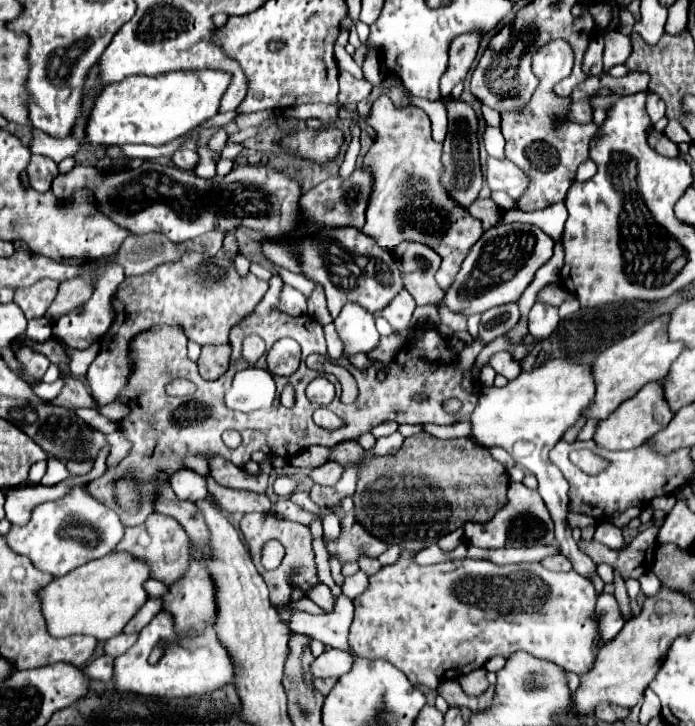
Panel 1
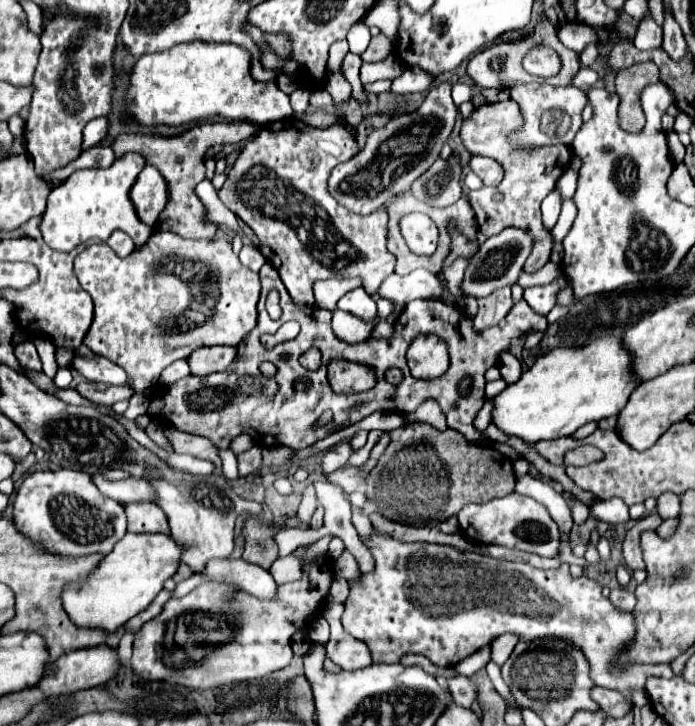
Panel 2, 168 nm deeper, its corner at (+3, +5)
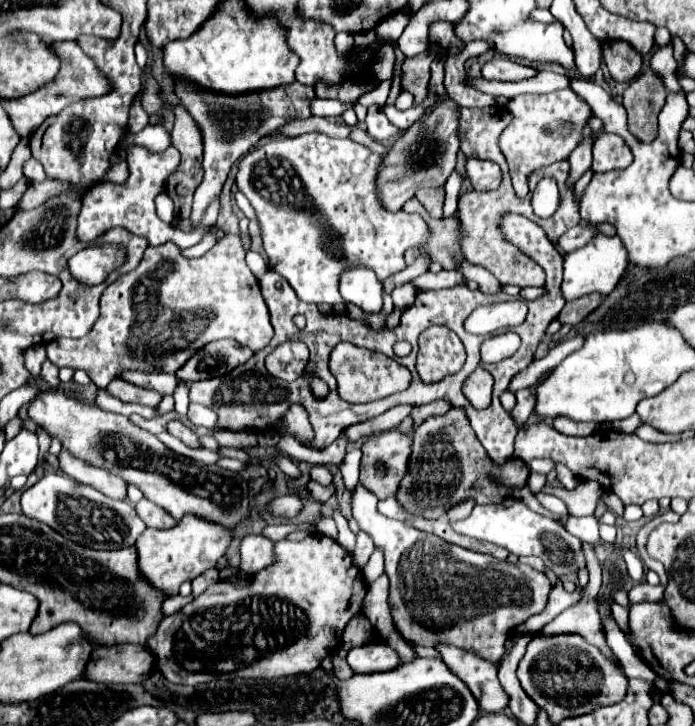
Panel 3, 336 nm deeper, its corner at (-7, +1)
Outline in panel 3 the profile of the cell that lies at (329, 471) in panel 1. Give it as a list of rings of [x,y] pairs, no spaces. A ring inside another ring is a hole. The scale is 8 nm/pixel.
[[[387,429],[381,433],[371,435],[363,445],[361,445],[361,477],[359,481],[377,497],[377,499],[387,499],[395,497],[401,479],[407,475],[407,461],[411,455],[411,437],[409,433],[401,433],[397,429]]]

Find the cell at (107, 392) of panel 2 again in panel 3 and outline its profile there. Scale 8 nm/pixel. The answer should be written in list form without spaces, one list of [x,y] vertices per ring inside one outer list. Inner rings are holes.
[[[115,379],[109,383],[107,391],[121,399],[121,401],[127,401],[127,403],[141,403],[141,405],[149,405],[149,407],[157,407],[159,401],[163,399],[161,393],[155,393],[151,389],[143,389],[139,385],[131,385],[127,381],[121,381],[121,379]]]

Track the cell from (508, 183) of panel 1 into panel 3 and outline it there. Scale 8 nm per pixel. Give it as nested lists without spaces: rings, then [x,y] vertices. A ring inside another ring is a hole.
[[[467,159],[465,175],[471,181],[475,191],[491,191],[501,183],[501,169],[493,161],[483,159]]]

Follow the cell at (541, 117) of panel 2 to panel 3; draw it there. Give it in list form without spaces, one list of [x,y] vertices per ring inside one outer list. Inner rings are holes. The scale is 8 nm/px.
[[[559,89],[547,95],[517,95],[507,103],[507,109],[513,119],[511,125],[507,125],[507,129],[499,135],[499,149],[507,159],[515,195],[525,197],[529,193],[527,175],[533,169],[567,159],[579,145],[581,129],[585,127],[591,109],[571,89]]]

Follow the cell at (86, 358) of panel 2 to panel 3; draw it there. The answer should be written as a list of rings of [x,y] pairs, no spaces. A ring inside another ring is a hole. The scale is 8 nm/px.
[[[123,371],[119,373],[119,379],[135,383],[145,389],[155,389],[161,395],[173,395],[179,381],[173,373],[145,373],[145,371]]]

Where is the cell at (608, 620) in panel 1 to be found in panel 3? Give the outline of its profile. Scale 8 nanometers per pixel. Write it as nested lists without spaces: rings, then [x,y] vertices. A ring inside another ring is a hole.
[[[647,581],[637,583],[631,591],[629,591],[629,599],[631,603],[641,603],[641,601],[661,601],[665,593],[663,585],[649,585]]]

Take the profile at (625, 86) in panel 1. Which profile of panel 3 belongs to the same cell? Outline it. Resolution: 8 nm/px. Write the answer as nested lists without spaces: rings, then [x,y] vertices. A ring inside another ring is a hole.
[[[647,69],[623,93],[623,107],[629,115],[629,131],[641,141],[657,135],[657,115],[665,103],[665,87],[659,77]]]

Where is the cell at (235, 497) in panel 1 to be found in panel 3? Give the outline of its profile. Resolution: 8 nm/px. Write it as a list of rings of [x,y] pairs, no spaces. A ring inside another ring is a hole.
[[[399,405],[399,407],[393,407],[389,411],[385,411],[383,415],[375,417],[375,419],[369,419],[365,423],[359,423],[359,425],[353,425],[349,429],[345,429],[349,441],[357,441],[361,437],[369,437],[377,431],[385,431],[385,429],[391,429],[395,425],[399,425],[409,413],[411,413],[411,405]]]

